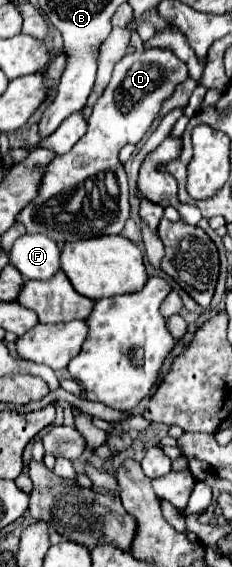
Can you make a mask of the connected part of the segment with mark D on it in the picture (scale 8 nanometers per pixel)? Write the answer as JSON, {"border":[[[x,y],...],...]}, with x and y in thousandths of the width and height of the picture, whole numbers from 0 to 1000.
{"border":[[[608,88],[608,92],[539,95],[496,113],[470,152],[453,155],[453,162],[401,187],[375,236],[315,257],[306,268],[289,268],[263,279],[254,275],[228,279],[228,286],[194,296],[194,310],[185,310],[177,339],[168,339],[159,353],[142,353],[142,360],[125,360],[116,367],[91,370],[73,388],[108,395],[116,409],[194,413],[220,423],[237,423],[246,430],[332,427],[332,423],[366,423],[366,420],[427,420],[427,416],[461,416],[461,413],[522,413],[539,388],[556,384],[556,353],[547,353],[556,325],[547,325],[530,289],[513,286],[513,265],[547,250],[582,250],[625,240],[625,233],[642,229],[642,222],[659,219],[659,212],[685,198],[694,176],[711,176],[711,169],[728,169],[728,162],[797,138],[806,138],[806,116],[797,116],[797,109],[763,106],[763,99],[746,99],[746,92]]]}

